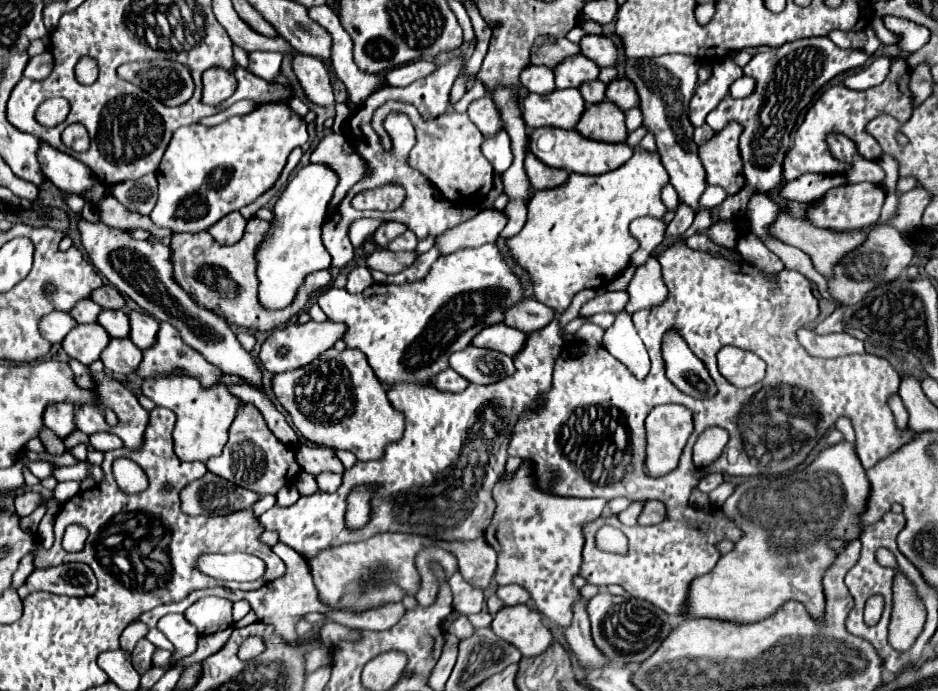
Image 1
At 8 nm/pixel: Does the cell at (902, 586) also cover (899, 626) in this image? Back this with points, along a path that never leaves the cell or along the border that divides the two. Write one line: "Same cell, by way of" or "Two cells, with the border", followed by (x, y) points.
Same cell, by way of (904, 607)

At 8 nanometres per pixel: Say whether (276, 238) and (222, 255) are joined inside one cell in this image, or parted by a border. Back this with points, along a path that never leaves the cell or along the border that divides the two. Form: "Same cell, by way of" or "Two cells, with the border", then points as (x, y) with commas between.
Two cells, with the border (269, 223), (269, 232), (260, 242), (259, 248), (255, 253), (257, 264), (256, 278), (258, 279), (257, 295), (260, 301)

